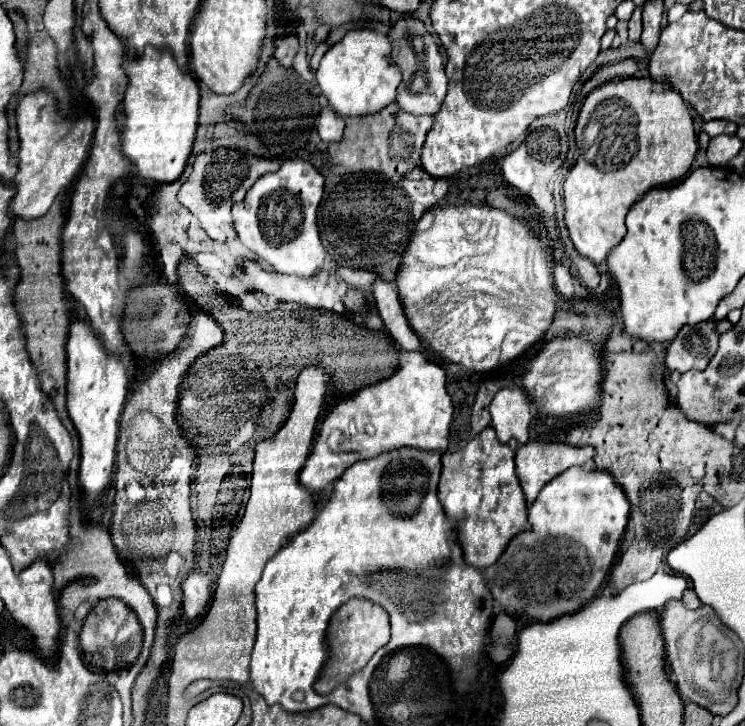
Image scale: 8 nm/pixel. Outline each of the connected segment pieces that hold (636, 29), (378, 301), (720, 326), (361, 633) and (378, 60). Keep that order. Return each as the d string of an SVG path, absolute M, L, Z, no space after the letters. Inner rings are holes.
M636 8L630 22L628 22L628 34L630 34L630 40L632 42L638 42L640 40L640 34L642 34L642 10Z
M376 278L372 284L372 296L376 310L384 322L384 328L388 330L390 338L402 346L404 350L420 350L420 340L410 328L402 304L398 300L398 290L396 284L386 284L384 280Z
M708 320L696 326L684 326L666 352L666 372L688 372L692 368L704 370L718 350L720 334L728 332L728 320Z
M352 598L346 604L342 604L334 612L326 631L328 660L318 680L314 682L314 690L318 694L330 694L338 684L348 680L358 668L366 666L368 660L376 654L376 650L386 646L388 640L390 640L390 618L380 604L366 598Z
M370 28L350 30L338 44L334 44L322 58L316 72L318 86L328 100L332 112L340 118L370 116L396 102L396 90L402 82L402 72L392 64L392 44L386 34Z

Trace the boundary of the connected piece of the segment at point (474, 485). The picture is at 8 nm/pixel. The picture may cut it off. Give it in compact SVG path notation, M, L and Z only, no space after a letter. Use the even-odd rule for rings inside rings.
M492 428L480 432L462 450L448 458L442 454L438 498L446 514L458 520L458 538L460 544L464 544L464 560L474 568L492 566L516 534L530 530L528 506L516 478L514 454L516 444L498 442Z

